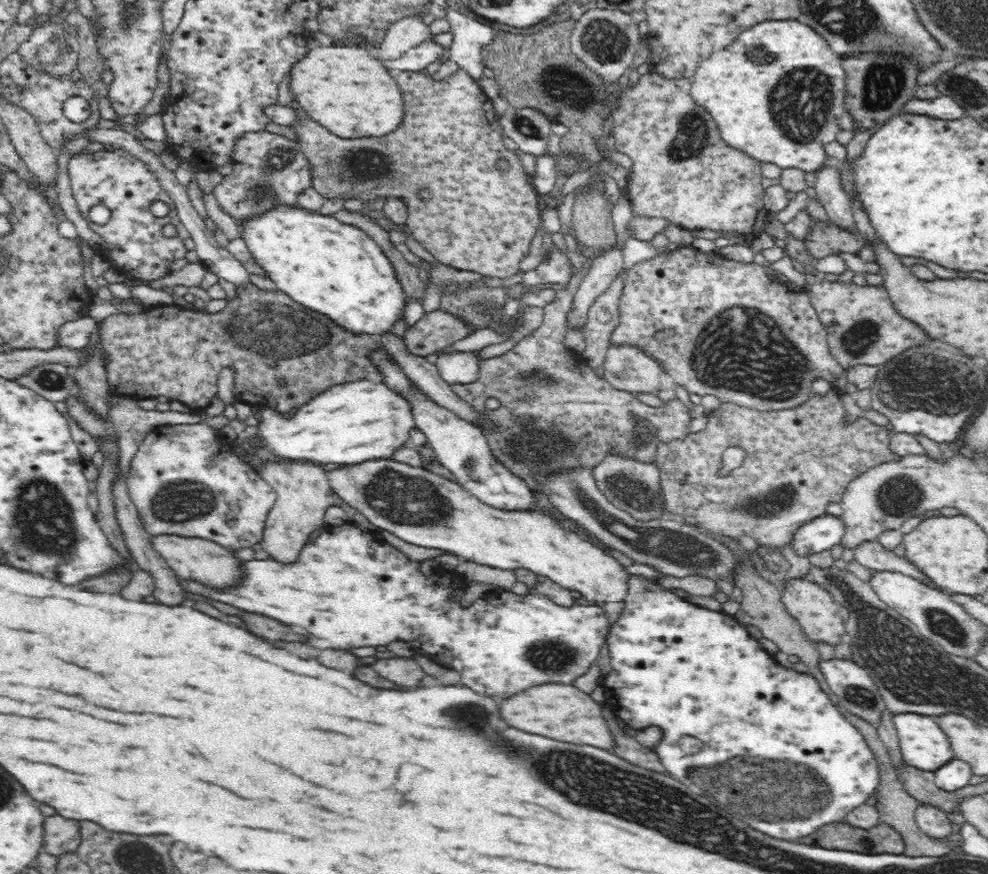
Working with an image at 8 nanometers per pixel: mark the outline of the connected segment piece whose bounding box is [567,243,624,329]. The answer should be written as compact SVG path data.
M617 243L598 256L587 270L573 296L572 310L567 314L569 328L582 326L587 321L588 308L624 270L623 248Z

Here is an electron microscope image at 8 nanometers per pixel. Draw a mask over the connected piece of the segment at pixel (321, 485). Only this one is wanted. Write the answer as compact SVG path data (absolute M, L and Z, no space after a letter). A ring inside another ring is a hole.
M265 460L260 464L258 471L261 477L272 486L276 494L276 500L265 520L260 544L270 554L270 558L274 558L278 562L296 562L298 560L300 548L303 548L304 542L310 538L308 532L325 528L325 512L330 506L340 506L346 510L349 522L361 530L374 534L381 530L362 513L346 504L336 493L332 492L326 471L315 462Z

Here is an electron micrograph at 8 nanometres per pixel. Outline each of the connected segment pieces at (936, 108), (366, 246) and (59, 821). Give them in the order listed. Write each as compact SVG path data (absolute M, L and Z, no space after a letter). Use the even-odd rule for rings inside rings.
M940 95L934 99L910 99L903 108L903 112L912 114L925 114L942 120L958 120L968 117L969 114L953 101L953 98Z
M278 206L258 217L244 220L238 236L244 239L254 261L263 269L264 275L276 284L277 290L286 293L306 309L318 310L324 318L333 320L349 332L377 337L392 330L392 324L403 316L407 294L389 258L369 234L351 224L298 206Z
M55 814L45 817L43 824L42 851L54 856L75 852L80 844L80 825L74 819Z

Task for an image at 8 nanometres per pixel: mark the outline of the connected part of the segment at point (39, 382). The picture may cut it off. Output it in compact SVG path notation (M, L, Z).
M42 362L14 381L52 402L62 402L77 391L72 369L57 362Z

